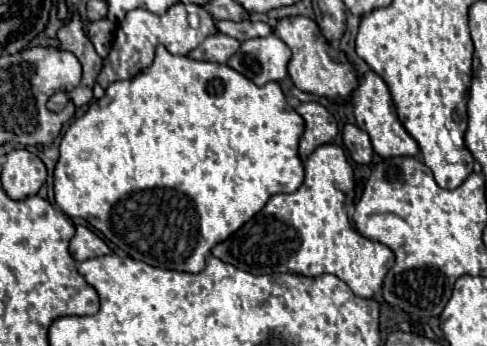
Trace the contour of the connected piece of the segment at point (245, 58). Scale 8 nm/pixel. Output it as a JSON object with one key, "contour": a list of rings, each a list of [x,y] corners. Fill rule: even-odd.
{"contour":[[[271,34],[267,38],[245,40],[227,64],[257,86],[265,86],[267,82],[281,82],[287,76],[289,58],[291,54],[285,42]]]}

